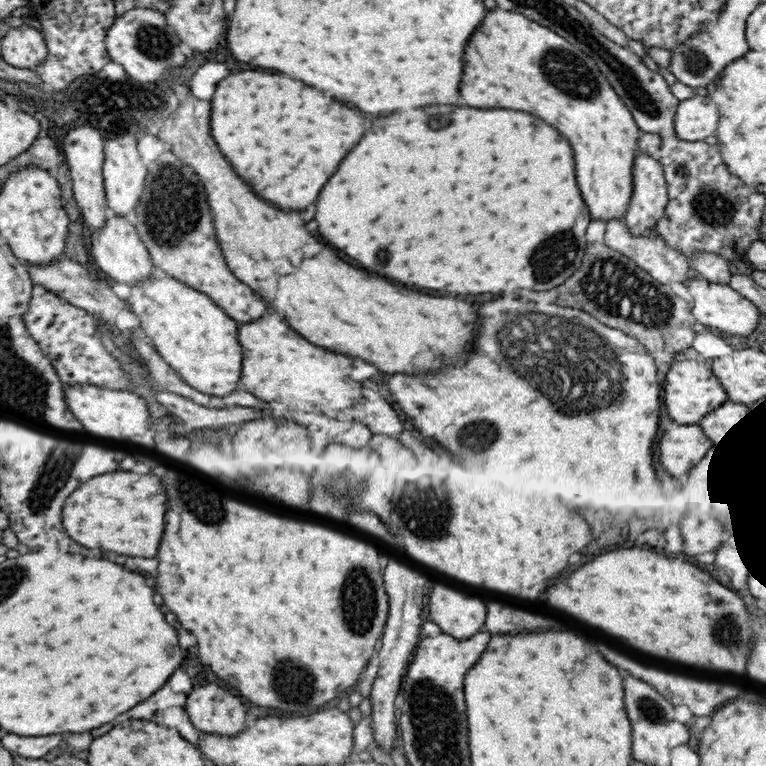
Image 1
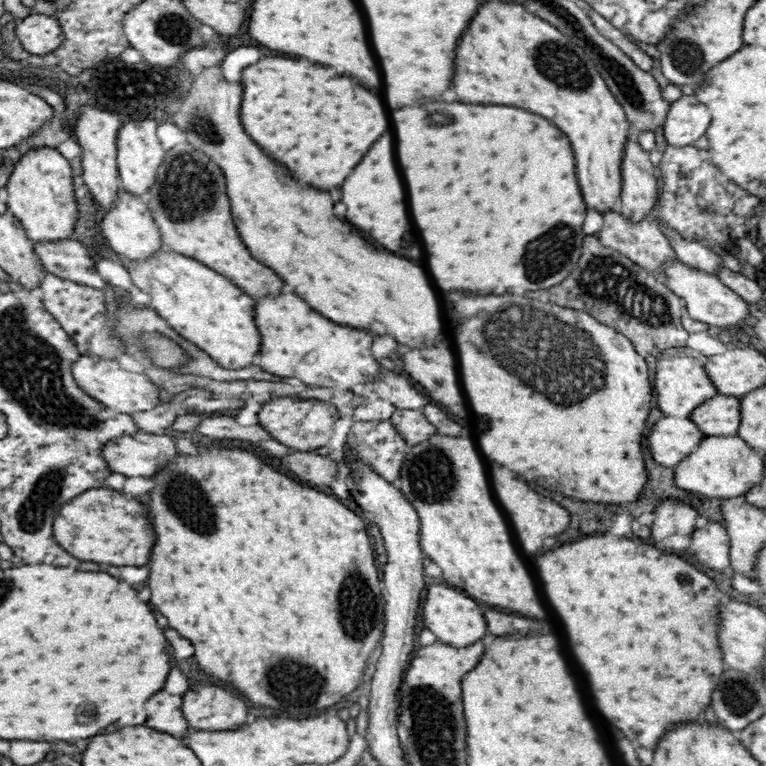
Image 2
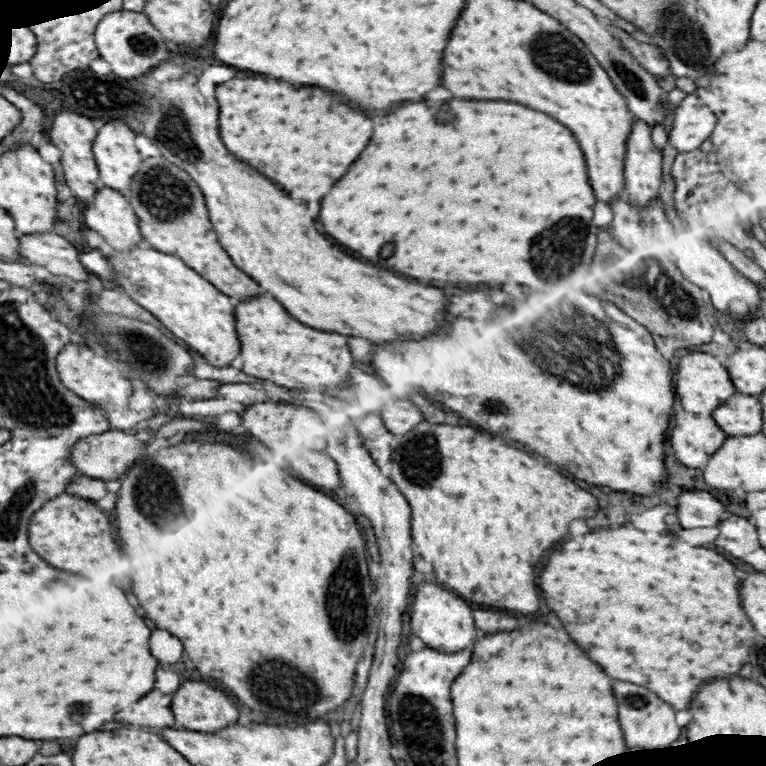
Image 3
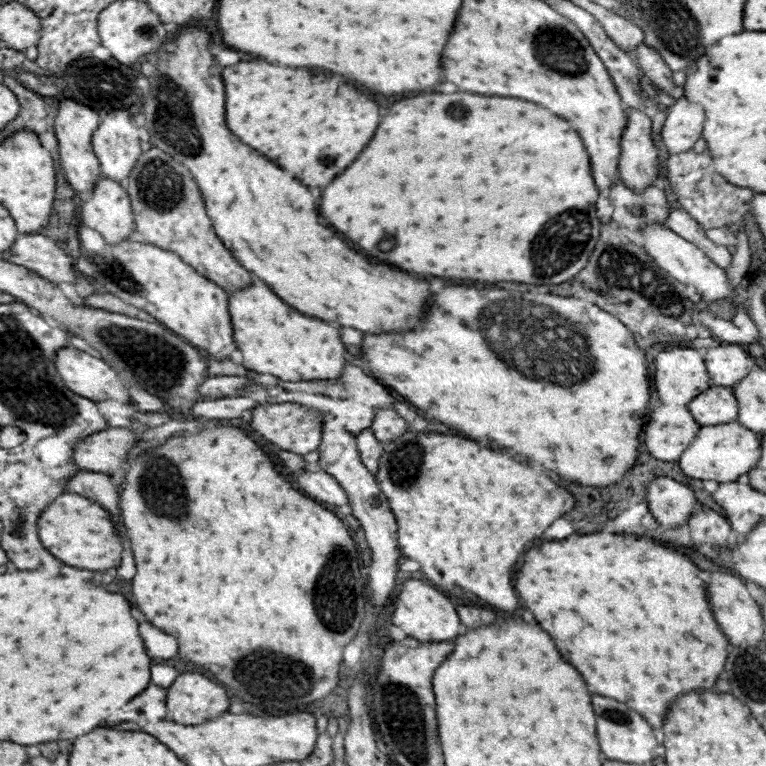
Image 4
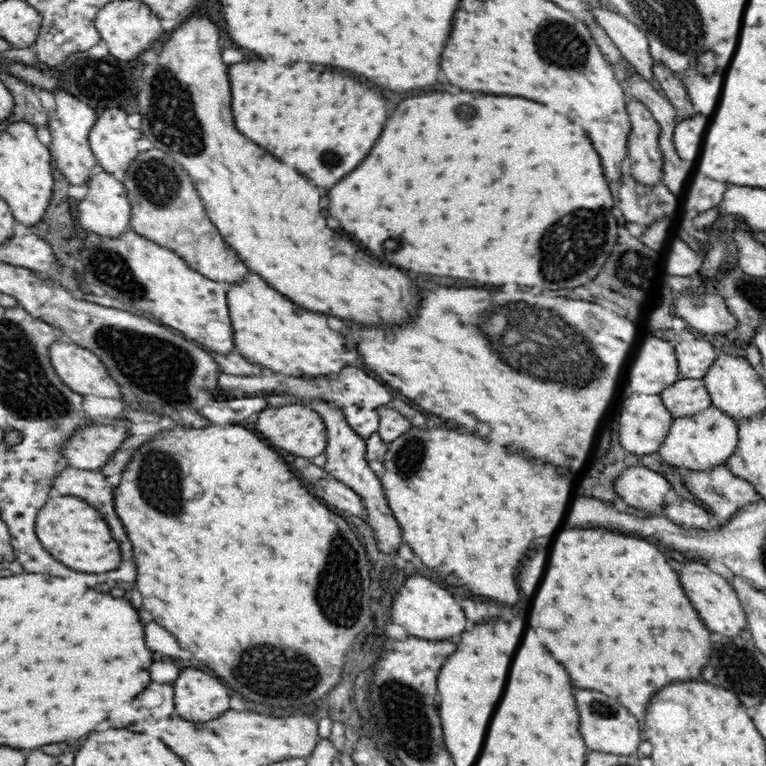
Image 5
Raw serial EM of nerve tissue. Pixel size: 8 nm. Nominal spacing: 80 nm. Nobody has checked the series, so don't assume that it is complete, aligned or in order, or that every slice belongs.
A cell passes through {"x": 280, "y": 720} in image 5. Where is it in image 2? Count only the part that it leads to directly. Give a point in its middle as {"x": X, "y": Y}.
{"x": 269, "y": 745}

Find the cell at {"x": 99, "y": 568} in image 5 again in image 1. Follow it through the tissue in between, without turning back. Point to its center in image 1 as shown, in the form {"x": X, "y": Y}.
{"x": 126, "y": 513}

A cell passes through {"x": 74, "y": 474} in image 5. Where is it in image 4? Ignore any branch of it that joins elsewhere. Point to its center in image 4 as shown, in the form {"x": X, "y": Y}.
{"x": 98, "y": 486}

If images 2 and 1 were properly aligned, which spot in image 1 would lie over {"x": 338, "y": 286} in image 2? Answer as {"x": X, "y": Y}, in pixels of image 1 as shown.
{"x": 311, "y": 304}

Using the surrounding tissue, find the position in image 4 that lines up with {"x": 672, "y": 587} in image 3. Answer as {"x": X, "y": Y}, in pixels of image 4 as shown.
{"x": 653, "y": 596}

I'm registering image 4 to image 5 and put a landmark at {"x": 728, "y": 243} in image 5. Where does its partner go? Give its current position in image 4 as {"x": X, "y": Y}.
{"x": 746, "y": 249}

